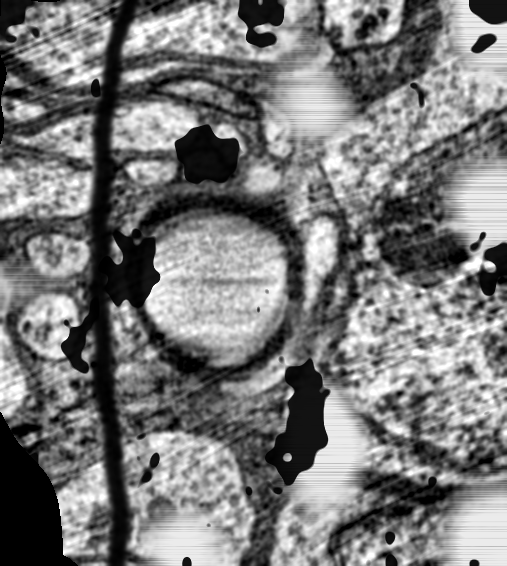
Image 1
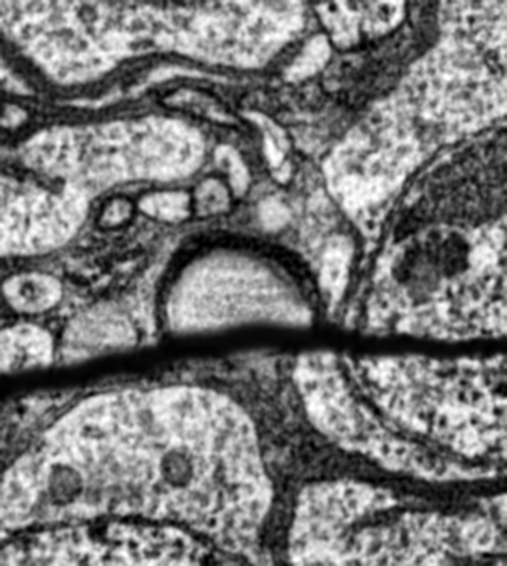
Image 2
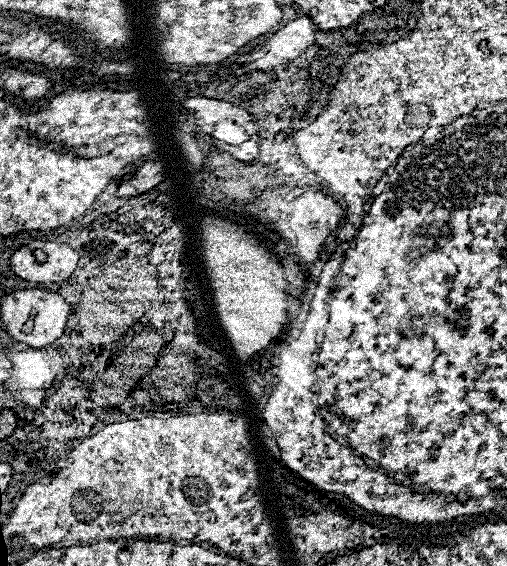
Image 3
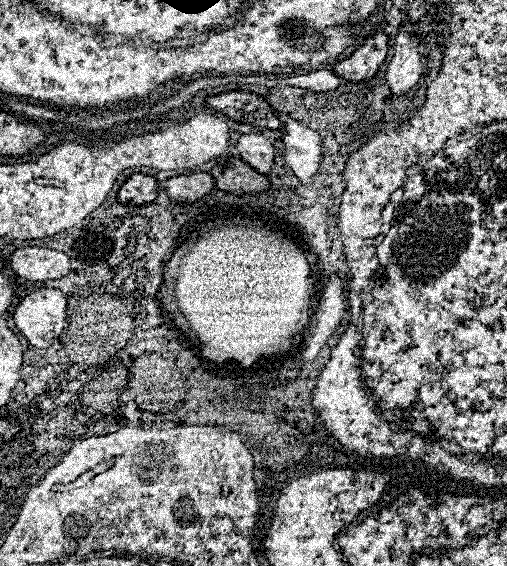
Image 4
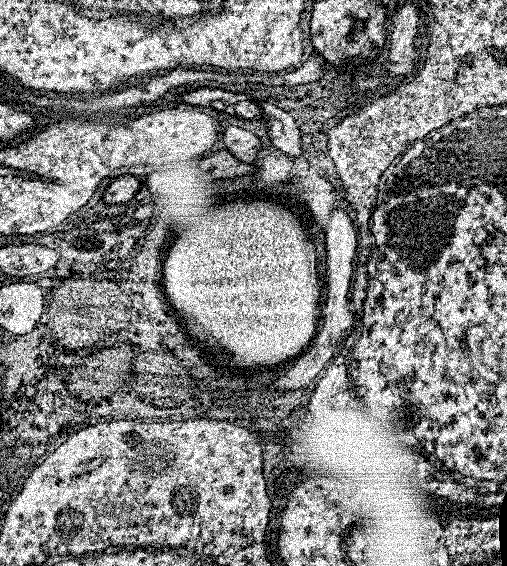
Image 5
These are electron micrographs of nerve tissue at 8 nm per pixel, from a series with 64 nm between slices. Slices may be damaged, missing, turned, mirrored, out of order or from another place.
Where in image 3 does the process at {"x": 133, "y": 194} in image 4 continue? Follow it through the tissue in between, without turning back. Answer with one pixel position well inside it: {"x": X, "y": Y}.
{"x": 144, "y": 180}

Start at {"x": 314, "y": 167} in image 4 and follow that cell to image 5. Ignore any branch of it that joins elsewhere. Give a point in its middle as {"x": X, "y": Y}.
{"x": 291, "y": 142}

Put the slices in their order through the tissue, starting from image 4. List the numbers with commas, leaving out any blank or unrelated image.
4, 5, 1, 2, 3

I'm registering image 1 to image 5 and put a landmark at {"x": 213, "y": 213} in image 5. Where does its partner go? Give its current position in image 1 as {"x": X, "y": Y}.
{"x": 193, "y": 216}

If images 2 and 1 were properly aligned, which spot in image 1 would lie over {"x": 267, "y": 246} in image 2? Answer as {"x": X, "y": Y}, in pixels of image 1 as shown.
{"x": 249, "y": 204}

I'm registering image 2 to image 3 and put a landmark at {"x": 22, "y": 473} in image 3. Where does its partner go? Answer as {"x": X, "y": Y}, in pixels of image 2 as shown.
{"x": 0, "y": 446}

